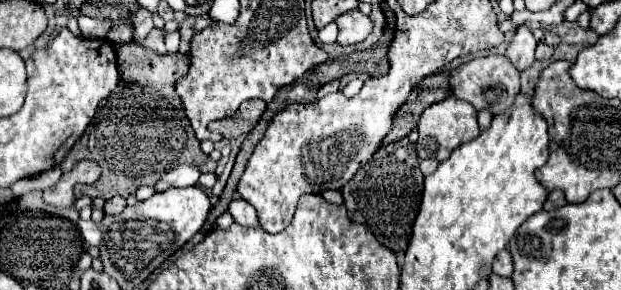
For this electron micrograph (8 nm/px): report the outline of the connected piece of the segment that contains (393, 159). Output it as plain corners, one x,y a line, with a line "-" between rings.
403,137
377,149
369,163
365,163
355,177
341,189
349,217
365,225
391,251
405,251
411,239
411,227
421,205
423,175
419,171
419,157
415,145

